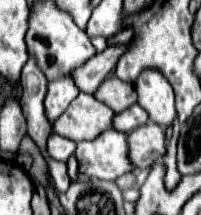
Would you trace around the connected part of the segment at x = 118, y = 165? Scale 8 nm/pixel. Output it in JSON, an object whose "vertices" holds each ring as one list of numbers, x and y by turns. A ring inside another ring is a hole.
{"vertices":[[113,128,103,130,93,140,77,142,75,158,81,174,101,180,115,180,133,170,133,166,129,166,129,158,125,158,125,134]]}

